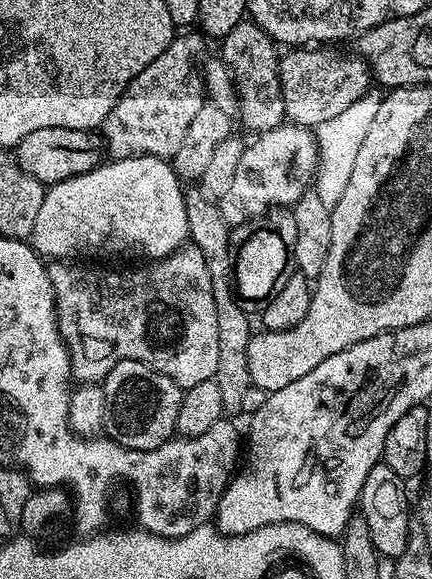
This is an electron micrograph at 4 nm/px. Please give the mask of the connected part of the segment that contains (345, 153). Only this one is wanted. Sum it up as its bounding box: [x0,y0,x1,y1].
[315,89,382,209]

